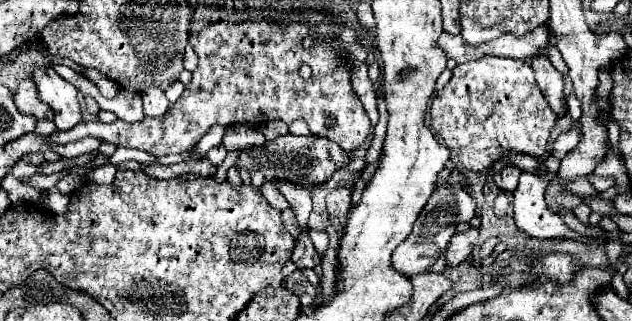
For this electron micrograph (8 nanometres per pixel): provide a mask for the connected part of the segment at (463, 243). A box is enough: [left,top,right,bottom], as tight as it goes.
[447,227,479,267]

